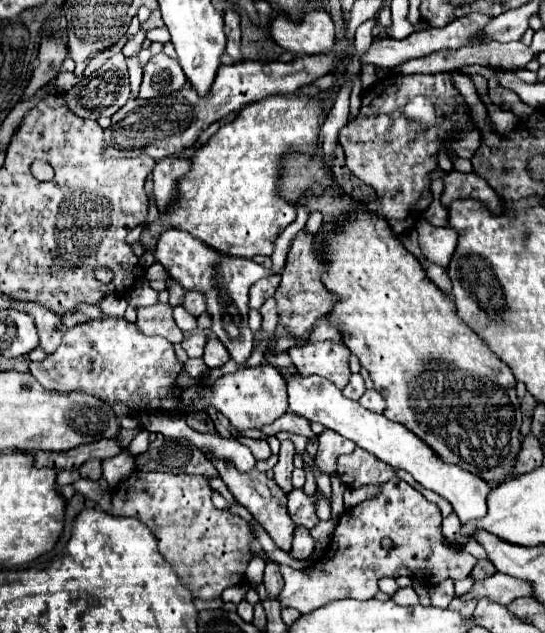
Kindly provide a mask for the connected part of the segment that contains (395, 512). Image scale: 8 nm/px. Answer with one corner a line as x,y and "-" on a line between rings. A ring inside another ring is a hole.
397,477
383,483
383,493
379,493
379,497
367,499
363,503
359,503
357,507
349,509
343,513
343,517
339,519
339,525
333,533
333,539
329,543
327,553
315,561
313,565
309,565
303,573
281,565
281,575
285,579
285,587
281,591
281,605
285,607
293,607
299,613
311,613
313,609
319,609
331,601
337,599
373,599
377,593
377,581
383,577
411,577
411,579
421,579
427,581
429,585
437,585
443,583
445,579
465,579
471,569
475,567
477,559
473,555
469,555
467,551
455,551
443,545
443,533
441,533
441,511
435,503
429,503
417,489
413,489
411,485
399,481
-
389,537
393,541
391,549
383,549
381,541

